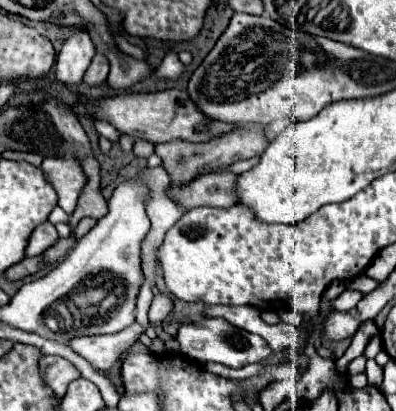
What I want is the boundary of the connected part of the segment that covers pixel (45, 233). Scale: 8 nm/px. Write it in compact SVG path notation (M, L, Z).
M50 222L40 224L30 236L30 244L26 248L26 256L40 256L42 252L46 252L56 242L58 242L58 232L56 232L54 224L50 224Z

